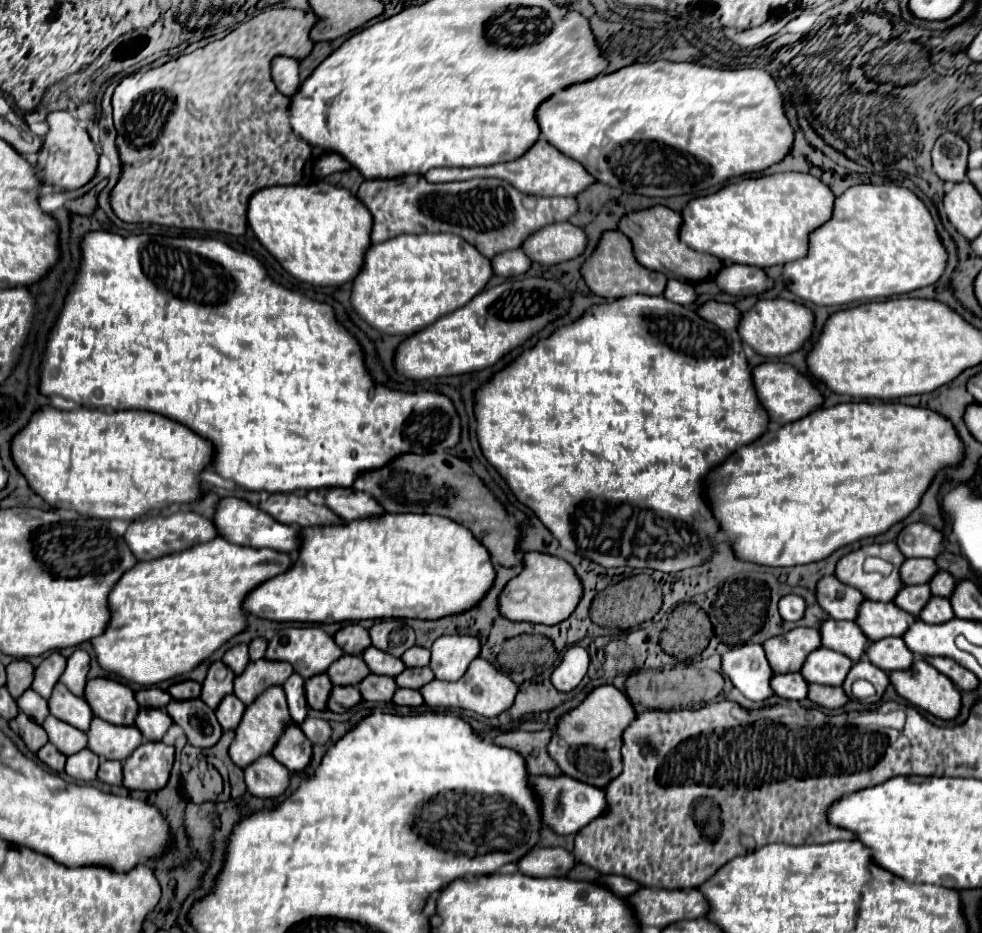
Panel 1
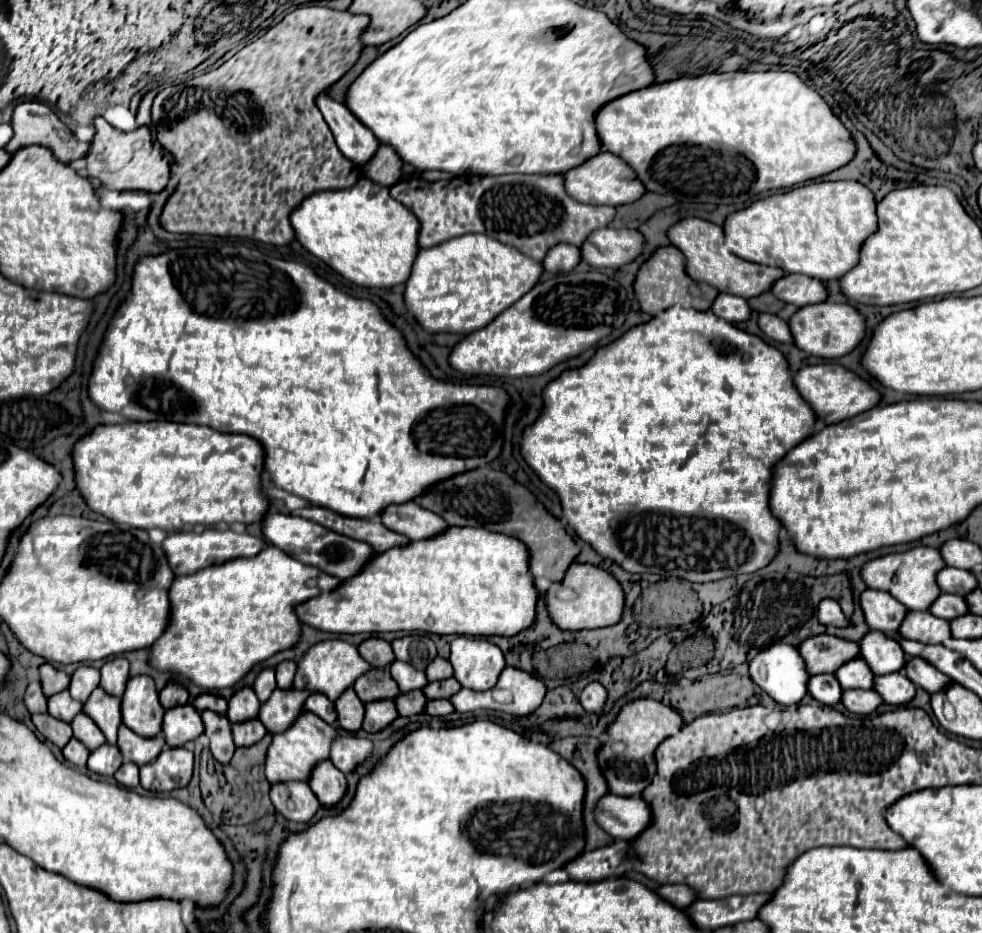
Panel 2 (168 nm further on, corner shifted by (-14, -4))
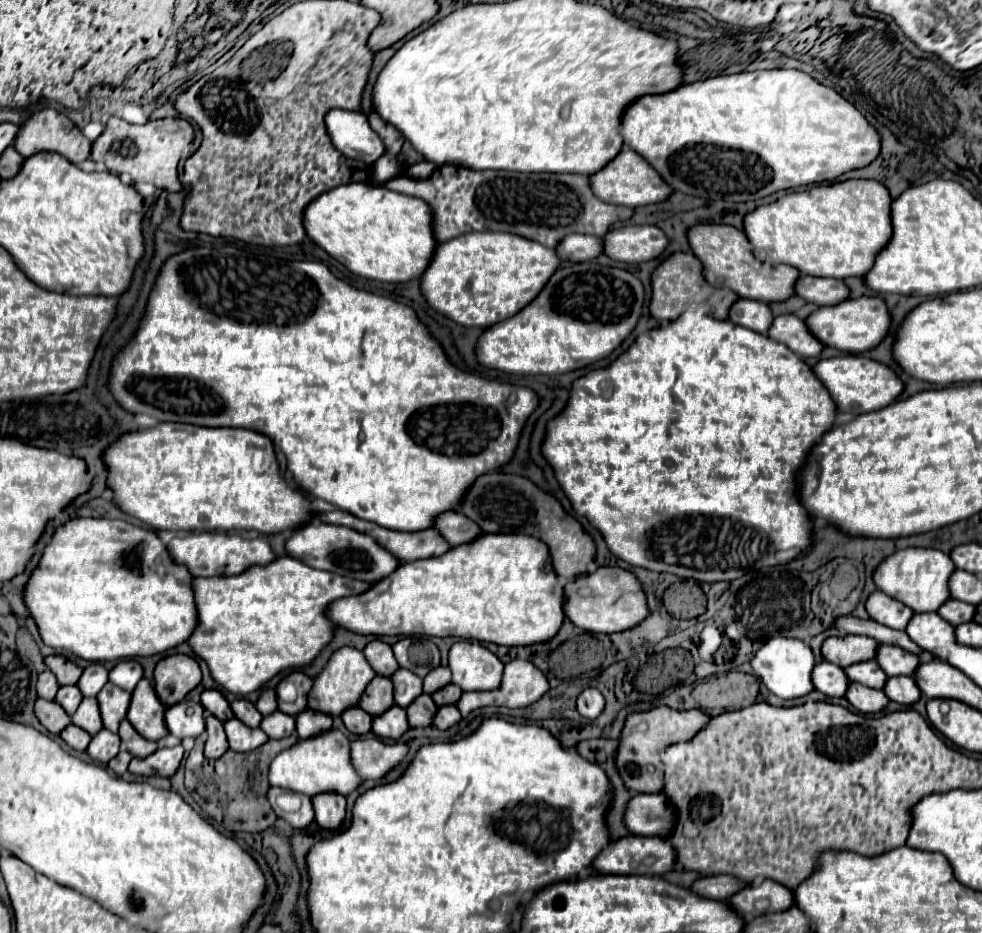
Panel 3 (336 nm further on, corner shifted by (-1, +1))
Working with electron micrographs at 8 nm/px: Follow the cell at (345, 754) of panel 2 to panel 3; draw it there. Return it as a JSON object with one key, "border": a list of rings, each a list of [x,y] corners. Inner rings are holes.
{"border":[[[375,736],[369,738],[355,738],[349,742],[351,756],[357,756],[357,772],[365,780],[379,780],[383,778],[395,764],[403,760],[407,754],[407,746],[397,744],[385,744]]]}

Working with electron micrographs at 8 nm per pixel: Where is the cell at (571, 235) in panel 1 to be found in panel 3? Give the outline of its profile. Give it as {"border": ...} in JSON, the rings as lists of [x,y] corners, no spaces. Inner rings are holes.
{"border":[[[623,226],[609,230],[601,240],[605,256],[629,264],[653,260],[667,246],[667,236],[657,226]]]}

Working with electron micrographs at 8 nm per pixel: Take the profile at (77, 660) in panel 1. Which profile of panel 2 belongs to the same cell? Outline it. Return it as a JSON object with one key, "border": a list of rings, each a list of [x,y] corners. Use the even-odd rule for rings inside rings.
{"border":[[[114,657],[104,663],[100,673],[100,687],[114,697],[122,697],[122,691],[126,691],[126,679],[130,679],[130,661],[124,657]]]}

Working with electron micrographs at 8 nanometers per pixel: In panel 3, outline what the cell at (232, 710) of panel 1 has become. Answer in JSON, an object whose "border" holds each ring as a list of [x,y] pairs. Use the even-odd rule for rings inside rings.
{"border":[[[237,718],[227,720],[223,726],[229,740],[229,748],[235,752],[249,752],[267,742],[267,734],[263,734],[261,728],[249,728]]]}

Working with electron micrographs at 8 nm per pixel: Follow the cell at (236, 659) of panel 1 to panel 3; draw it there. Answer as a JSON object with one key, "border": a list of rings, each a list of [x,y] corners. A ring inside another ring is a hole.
{"border":[[[263,688],[261,690],[261,694],[259,694],[259,698],[257,698],[257,710],[261,712],[261,714],[269,714],[269,710],[273,710],[273,708],[277,708],[277,702],[275,702],[275,692],[271,690],[271,688]]]}

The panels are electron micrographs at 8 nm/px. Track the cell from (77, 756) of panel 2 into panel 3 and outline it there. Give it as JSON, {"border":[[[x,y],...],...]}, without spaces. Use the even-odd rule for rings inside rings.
{"border":[[[69,724],[69,726],[61,732],[61,738],[63,738],[65,744],[71,746],[73,750],[85,750],[87,744],[89,744],[89,740],[91,740],[91,736],[85,734],[85,730],[81,730],[79,726],[73,726],[73,724]]]}

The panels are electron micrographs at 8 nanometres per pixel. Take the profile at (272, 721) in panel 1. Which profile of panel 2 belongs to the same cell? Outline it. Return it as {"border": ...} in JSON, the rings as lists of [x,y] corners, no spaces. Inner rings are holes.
{"border":[[[304,713],[298,717],[298,721],[286,731],[278,733],[272,739],[272,745],[268,749],[266,757],[266,777],[270,783],[282,783],[282,781],[308,781],[310,771],[320,763],[330,759],[332,743],[338,737],[338,729],[334,725],[328,725],[326,721],[318,719],[312,713]]]}

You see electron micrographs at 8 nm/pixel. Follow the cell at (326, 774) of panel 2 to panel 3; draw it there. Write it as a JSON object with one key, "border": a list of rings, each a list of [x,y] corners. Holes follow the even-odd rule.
{"border":[[[321,792],[311,798],[315,822],[323,828],[339,828],[345,816],[345,798],[337,792]]]}

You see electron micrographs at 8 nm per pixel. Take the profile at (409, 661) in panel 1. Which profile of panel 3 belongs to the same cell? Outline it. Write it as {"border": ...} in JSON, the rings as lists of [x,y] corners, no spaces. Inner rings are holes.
{"border":[[[437,666],[423,678],[423,692],[431,694],[431,690],[445,686],[445,682],[451,682],[451,674],[445,666]]]}

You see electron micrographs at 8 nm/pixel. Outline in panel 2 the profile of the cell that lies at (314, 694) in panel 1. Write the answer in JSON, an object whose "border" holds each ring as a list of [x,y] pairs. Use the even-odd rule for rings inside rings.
{"border":[[[348,689],[338,701],[336,701],[336,711],[338,711],[338,723],[342,729],[356,733],[362,729],[362,719],[364,719],[364,703],[358,699],[354,689]]]}

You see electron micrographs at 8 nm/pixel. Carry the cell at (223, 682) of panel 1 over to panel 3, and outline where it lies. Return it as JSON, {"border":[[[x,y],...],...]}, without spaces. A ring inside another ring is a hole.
{"border":[[[239,698],[239,700],[233,700],[231,702],[231,710],[233,710],[233,714],[235,714],[235,718],[239,718],[243,724],[247,724],[247,726],[259,726],[259,722],[261,722],[261,714],[257,712],[257,708],[249,702],[249,700],[243,700],[243,698]]]}

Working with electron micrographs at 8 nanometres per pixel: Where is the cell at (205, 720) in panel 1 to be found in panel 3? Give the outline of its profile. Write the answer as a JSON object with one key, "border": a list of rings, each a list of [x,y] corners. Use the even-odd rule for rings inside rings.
{"border":[[[205,714],[205,730],[207,730],[207,742],[205,742],[205,758],[219,758],[227,752],[227,736],[223,732],[223,722],[213,718],[211,714]]]}

